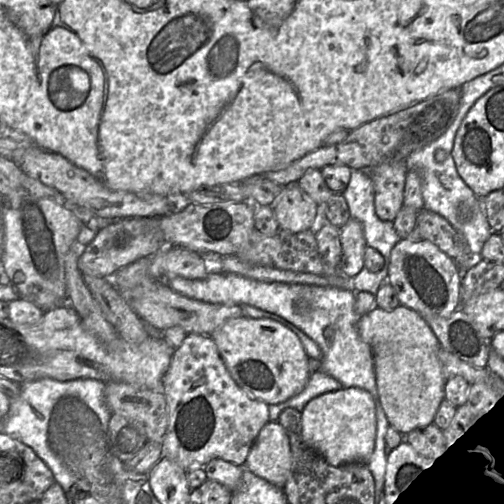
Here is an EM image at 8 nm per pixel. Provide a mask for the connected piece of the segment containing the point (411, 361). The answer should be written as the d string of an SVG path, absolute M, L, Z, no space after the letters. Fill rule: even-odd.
M403 305L391 311L376 308L361 316L358 332L371 348L377 392L389 425L408 434L433 423L445 399L445 379L438 357L441 345L425 319Z

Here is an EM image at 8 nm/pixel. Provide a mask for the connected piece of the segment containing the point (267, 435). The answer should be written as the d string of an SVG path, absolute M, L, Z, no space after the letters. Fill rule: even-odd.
M268 421L250 448L244 467L283 490L291 467L289 437L277 421Z

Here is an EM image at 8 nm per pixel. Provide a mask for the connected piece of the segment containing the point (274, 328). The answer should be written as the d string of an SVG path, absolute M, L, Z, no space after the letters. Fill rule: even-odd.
M239 317L218 327L211 337L235 383L263 402L278 404L300 393L310 377L309 356L299 338L268 318Z

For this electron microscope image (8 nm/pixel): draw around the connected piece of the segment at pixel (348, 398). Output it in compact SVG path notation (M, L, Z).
M342 387L311 399L301 411L301 434L304 443L332 466L367 463L376 434L375 402L359 387Z

